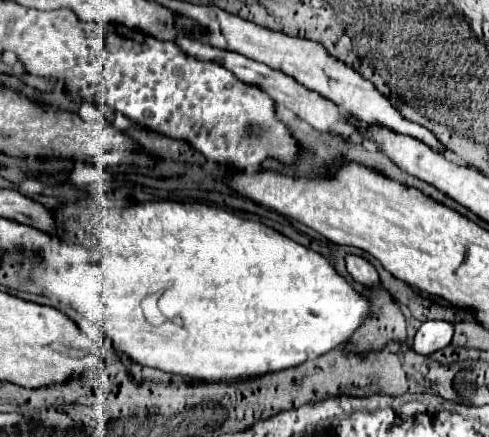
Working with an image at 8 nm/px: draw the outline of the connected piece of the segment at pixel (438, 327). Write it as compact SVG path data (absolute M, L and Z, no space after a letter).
M426 321L416 333L412 349L420 355L432 355L434 351L450 345L452 335L454 327L448 321Z

